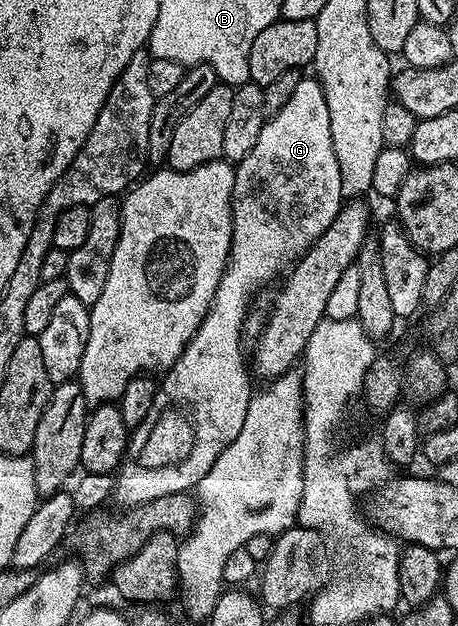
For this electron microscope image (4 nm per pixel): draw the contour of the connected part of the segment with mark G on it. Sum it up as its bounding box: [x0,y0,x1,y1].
[111,76,342,507]

